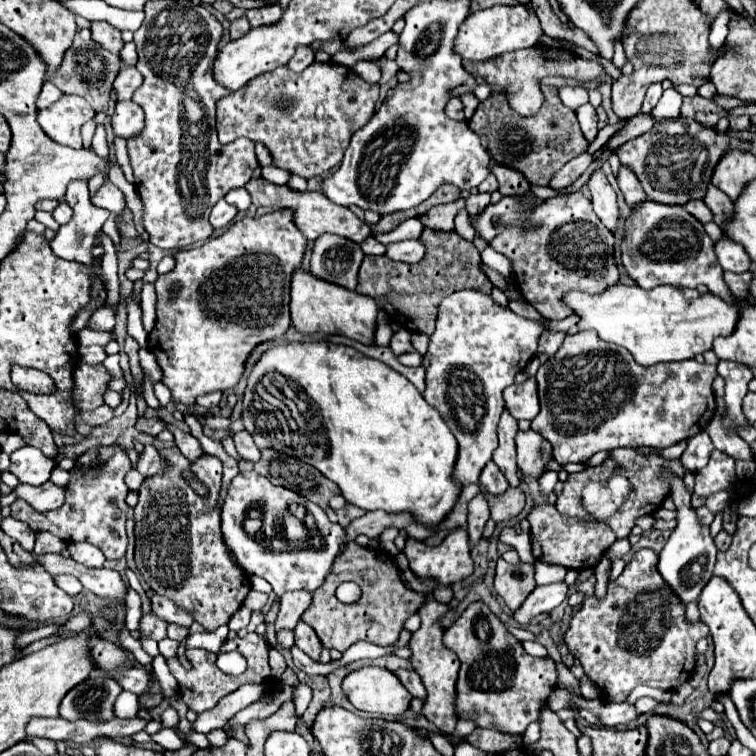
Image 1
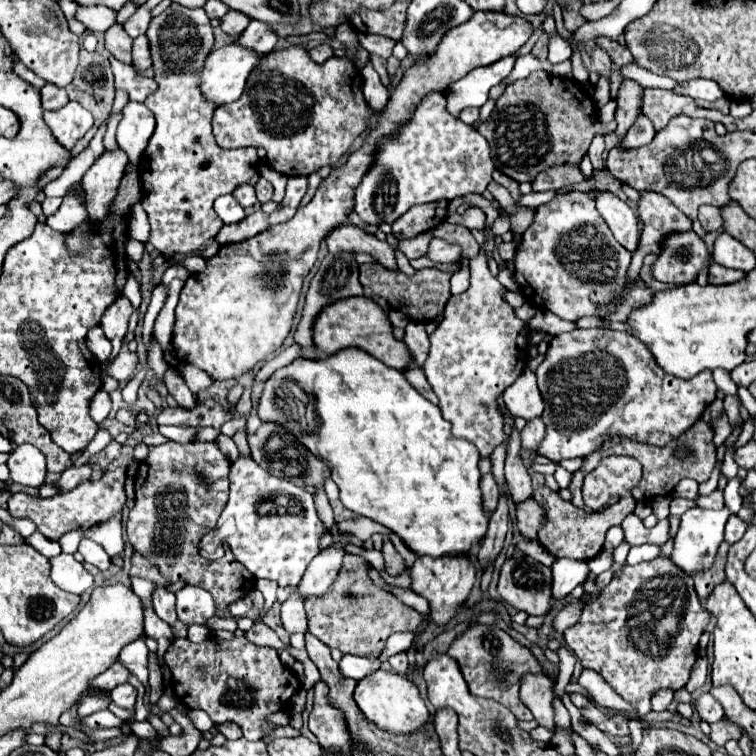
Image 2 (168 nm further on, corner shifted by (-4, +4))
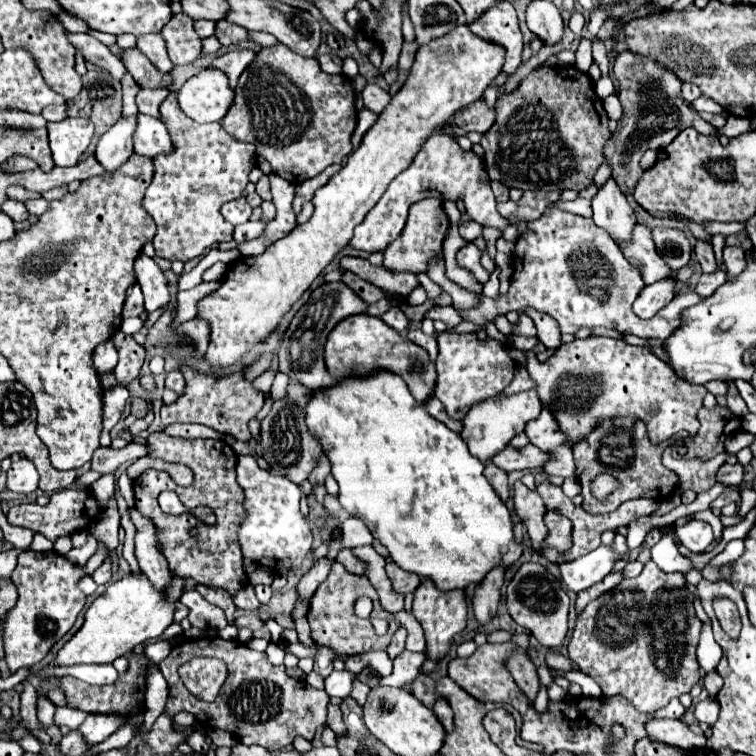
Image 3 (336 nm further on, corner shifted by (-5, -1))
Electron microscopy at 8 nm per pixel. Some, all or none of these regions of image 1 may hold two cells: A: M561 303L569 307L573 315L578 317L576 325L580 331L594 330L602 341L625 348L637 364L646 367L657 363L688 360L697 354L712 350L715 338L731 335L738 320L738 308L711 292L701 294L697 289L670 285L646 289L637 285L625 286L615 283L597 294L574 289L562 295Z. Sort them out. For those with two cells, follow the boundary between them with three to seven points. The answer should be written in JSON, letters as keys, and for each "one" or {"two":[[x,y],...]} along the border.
{"A":"one"}

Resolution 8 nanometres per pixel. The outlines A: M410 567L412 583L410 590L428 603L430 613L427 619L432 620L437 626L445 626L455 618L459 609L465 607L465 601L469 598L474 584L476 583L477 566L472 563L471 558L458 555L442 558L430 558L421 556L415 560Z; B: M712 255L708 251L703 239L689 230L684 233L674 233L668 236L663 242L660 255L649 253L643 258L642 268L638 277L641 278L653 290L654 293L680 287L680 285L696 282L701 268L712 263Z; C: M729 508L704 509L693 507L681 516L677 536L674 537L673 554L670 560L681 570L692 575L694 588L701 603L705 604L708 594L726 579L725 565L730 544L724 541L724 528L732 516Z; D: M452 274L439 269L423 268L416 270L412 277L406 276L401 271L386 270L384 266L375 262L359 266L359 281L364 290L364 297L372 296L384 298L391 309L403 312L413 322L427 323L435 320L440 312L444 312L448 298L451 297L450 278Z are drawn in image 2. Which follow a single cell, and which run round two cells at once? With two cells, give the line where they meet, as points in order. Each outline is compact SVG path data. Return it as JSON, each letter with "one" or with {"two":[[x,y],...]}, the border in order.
{"A":"one","B":{"two":[[658,256],[651,265],[651,274],[658,281],[671,286]]},"C":{"two":[[724,541],[716,549],[712,563],[707,568],[697,570],[692,575]]},"D":"one"}

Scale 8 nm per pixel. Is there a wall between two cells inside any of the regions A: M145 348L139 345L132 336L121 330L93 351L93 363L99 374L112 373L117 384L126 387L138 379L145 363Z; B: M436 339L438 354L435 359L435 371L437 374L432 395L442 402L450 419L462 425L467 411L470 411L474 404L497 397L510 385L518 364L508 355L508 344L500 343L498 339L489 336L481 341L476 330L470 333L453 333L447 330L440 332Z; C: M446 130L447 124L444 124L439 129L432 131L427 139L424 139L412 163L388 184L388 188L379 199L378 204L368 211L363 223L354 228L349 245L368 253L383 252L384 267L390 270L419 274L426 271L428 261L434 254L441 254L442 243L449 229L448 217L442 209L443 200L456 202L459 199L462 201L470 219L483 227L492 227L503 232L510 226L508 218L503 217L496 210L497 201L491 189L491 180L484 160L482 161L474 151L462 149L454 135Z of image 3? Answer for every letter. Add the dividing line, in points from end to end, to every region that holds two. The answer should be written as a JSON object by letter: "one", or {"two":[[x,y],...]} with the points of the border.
{"A":{"two":[[111,339],[118,356],[112,372]]},"B":"one","C":{"two":[[442,200],[437,197],[417,200],[408,209],[401,233],[382,251]]}}

